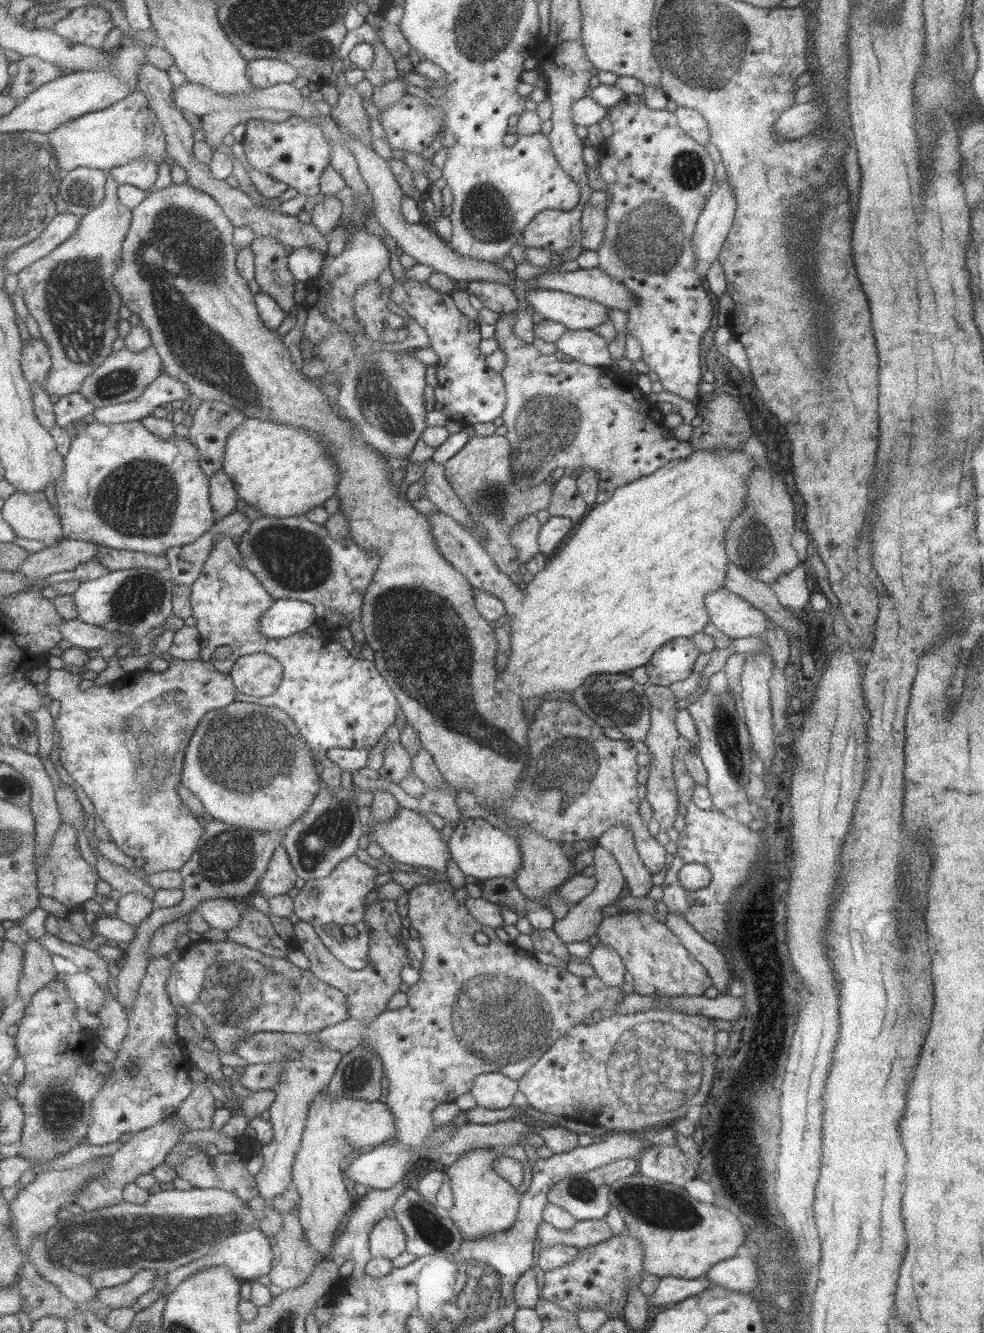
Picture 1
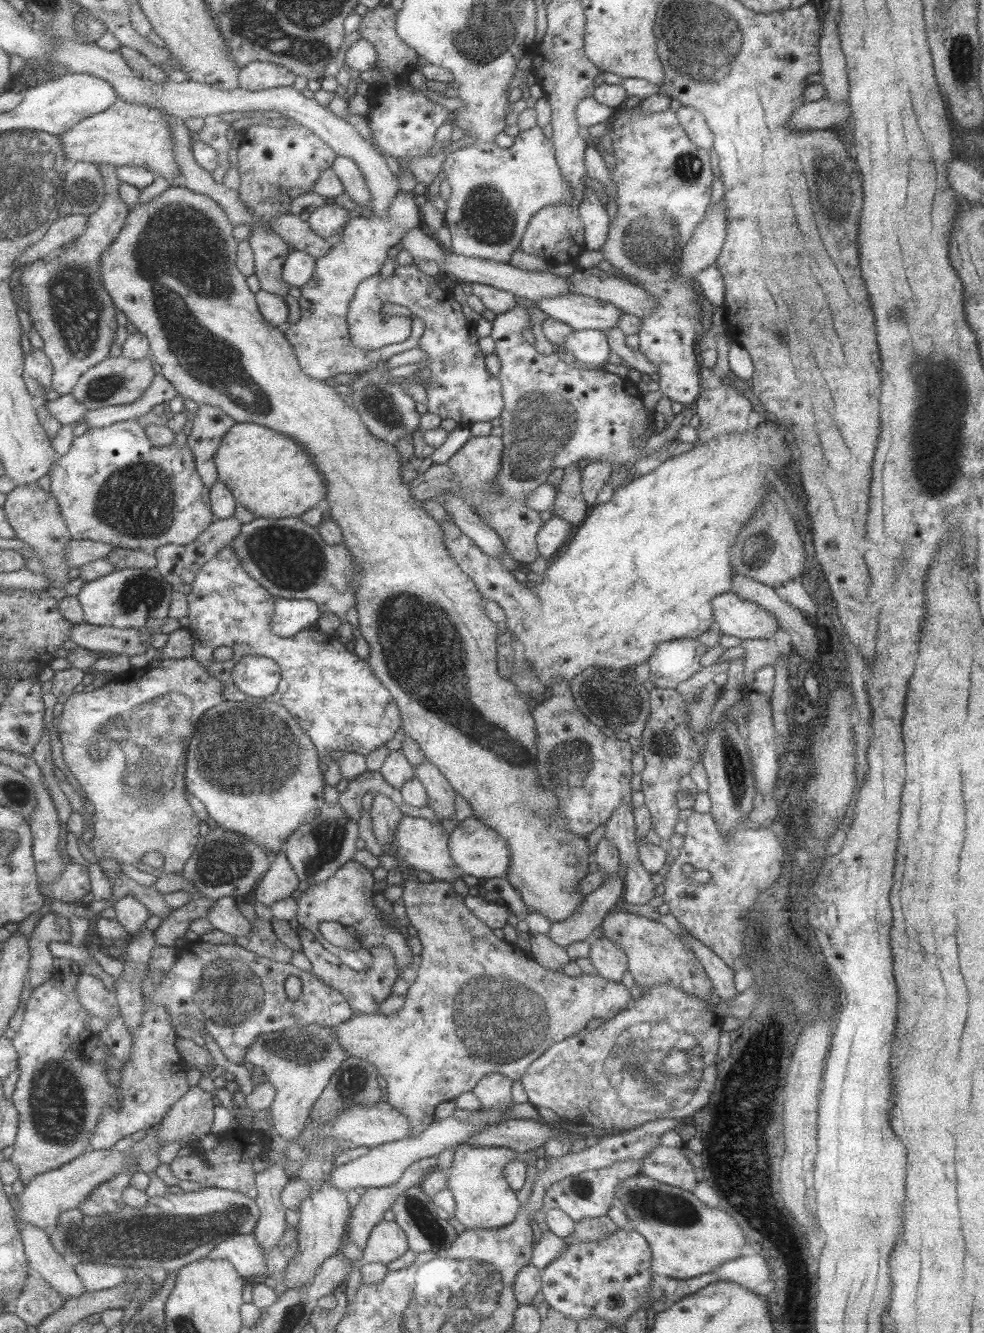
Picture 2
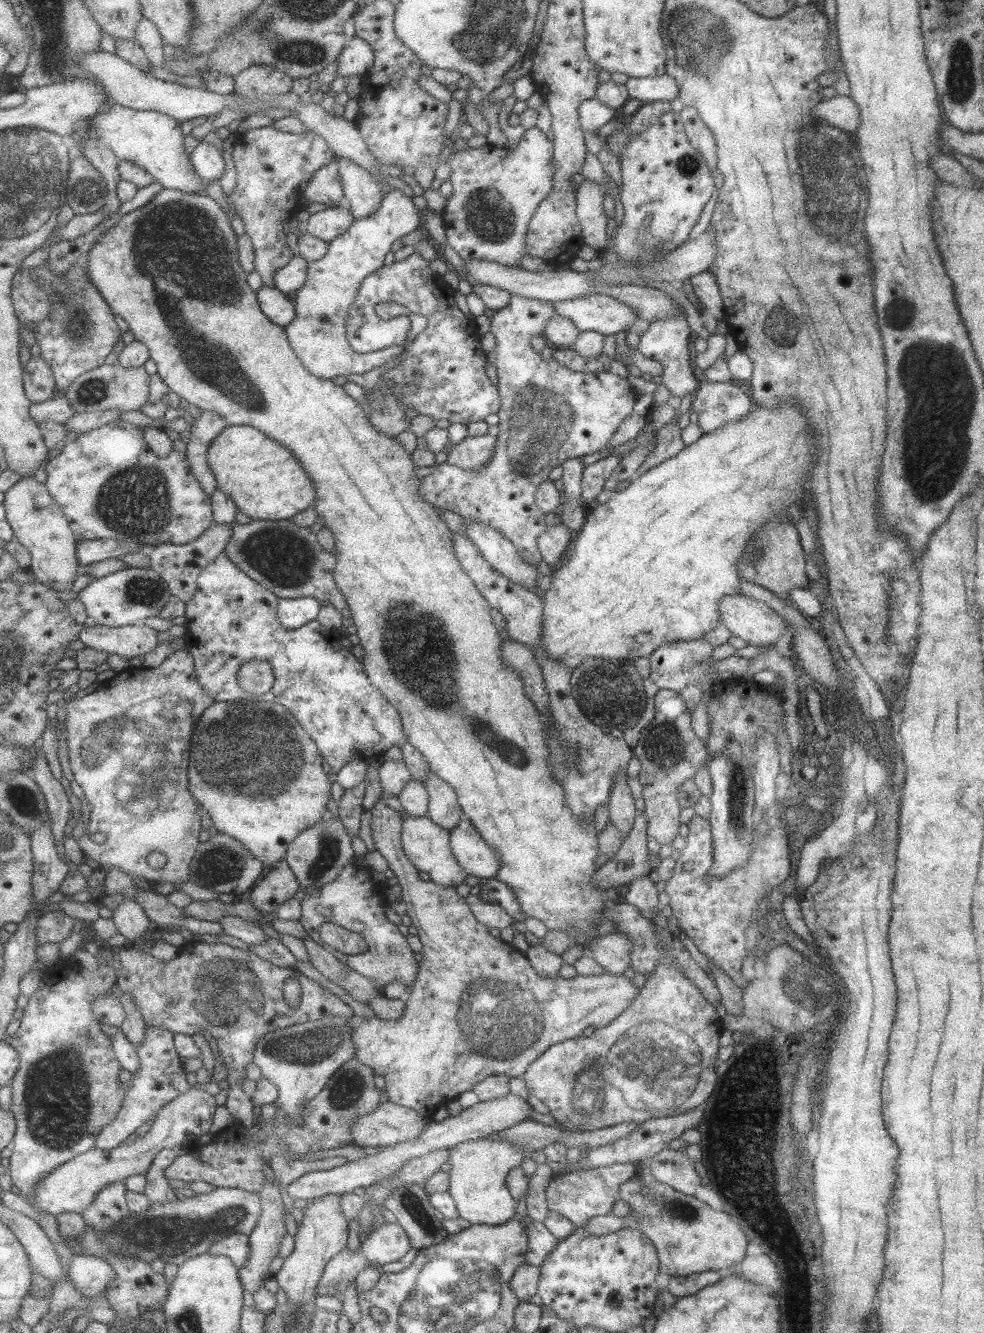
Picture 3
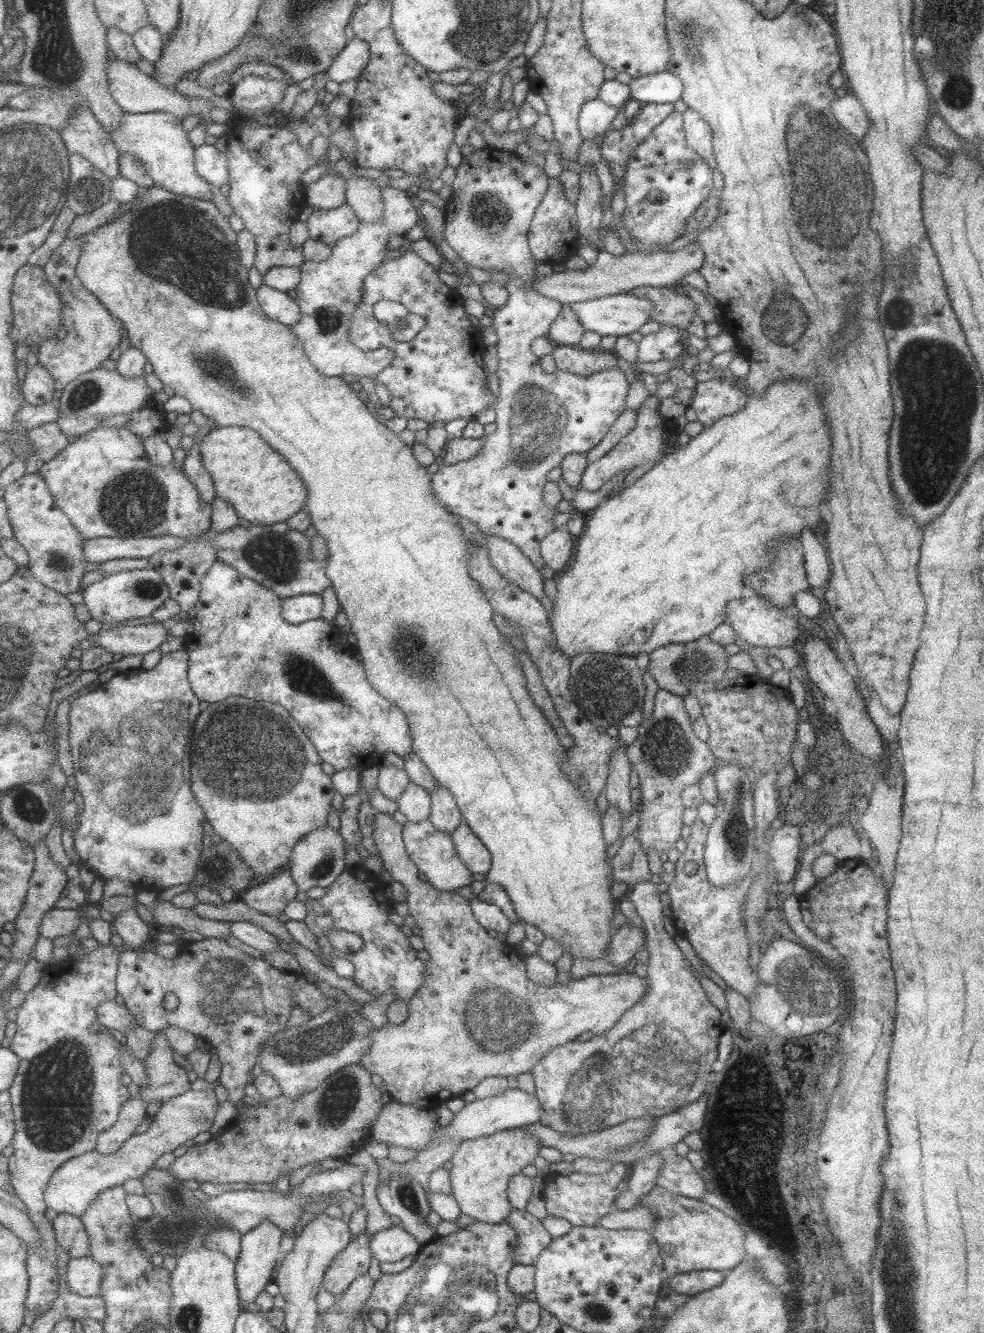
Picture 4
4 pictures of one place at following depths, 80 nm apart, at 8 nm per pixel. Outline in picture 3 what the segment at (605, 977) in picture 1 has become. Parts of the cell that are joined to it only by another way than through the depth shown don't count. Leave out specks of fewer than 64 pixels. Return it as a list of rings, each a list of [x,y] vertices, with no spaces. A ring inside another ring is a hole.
[[[612,933],[601,935],[589,942],[587,953],[596,960],[600,967],[605,969],[605,973],[621,975],[630,966],[630,952],[632,942],[625,933]]]

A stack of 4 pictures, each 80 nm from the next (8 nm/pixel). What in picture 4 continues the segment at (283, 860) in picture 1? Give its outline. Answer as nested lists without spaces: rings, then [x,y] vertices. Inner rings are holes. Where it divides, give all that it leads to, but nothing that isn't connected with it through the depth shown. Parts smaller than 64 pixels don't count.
[[[280,870],[268,881],[257,883],[240,894],[240,900],[251,908],[274,917],[285,912],[291,901],[295,900],[298,886],[291,875],[291,870]]]

